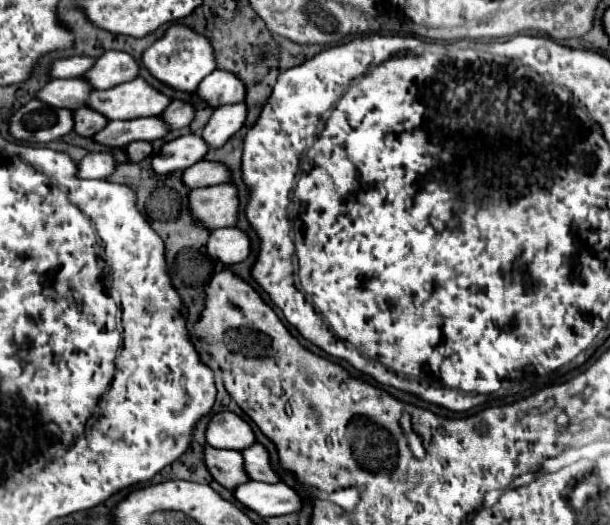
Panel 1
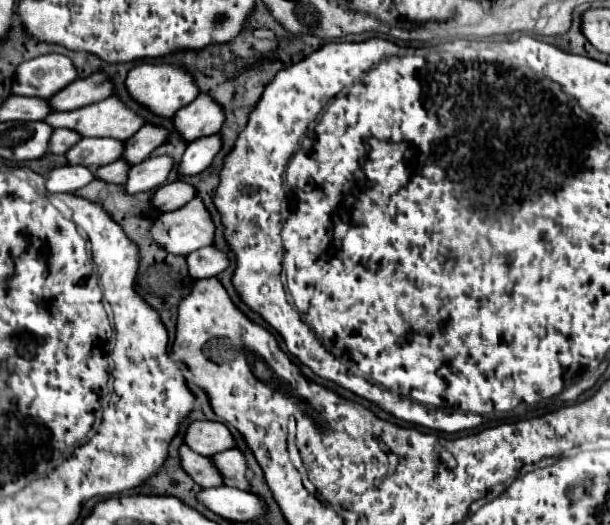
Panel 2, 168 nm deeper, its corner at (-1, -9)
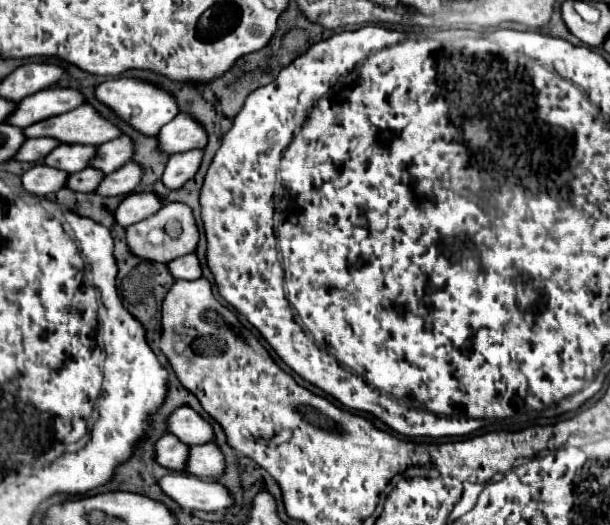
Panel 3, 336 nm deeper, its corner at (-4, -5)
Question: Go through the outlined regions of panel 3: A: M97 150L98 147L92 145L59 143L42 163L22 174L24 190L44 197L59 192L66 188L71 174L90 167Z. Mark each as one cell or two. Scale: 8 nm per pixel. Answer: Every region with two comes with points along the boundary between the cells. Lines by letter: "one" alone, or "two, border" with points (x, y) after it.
A: two, border (42, 162), (59, 169), (64, 169), (70, 174)

